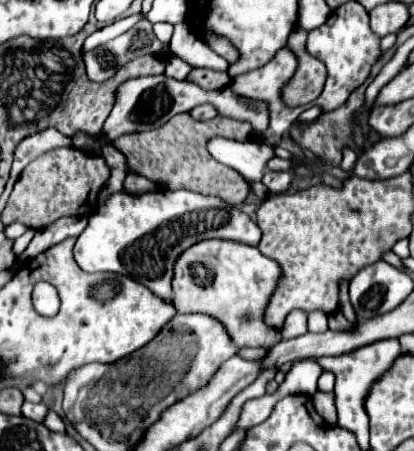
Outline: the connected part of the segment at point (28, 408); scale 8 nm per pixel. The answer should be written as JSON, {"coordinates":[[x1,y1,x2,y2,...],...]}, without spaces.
{"coordinates":[[26,401,22,405,22,415,28,417,28,419,32,419,32,421,40,421,42,423,42,419,46,417,46,413,48,413,48,407,44,403,28,403]]}

